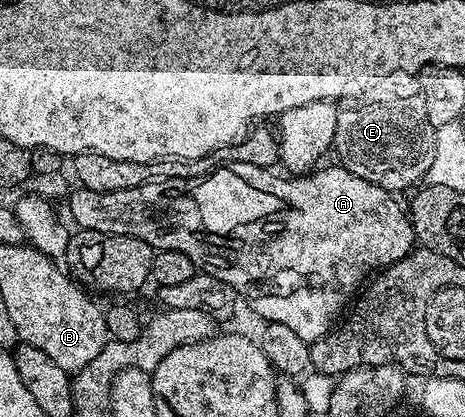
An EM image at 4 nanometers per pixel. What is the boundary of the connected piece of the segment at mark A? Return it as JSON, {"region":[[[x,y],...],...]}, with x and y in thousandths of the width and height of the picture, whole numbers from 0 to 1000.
{"region":[[[501,391],[499,400],[477,400],[486,405],[462,403],[432,429],[411,422],[357,424],[351,434],[325,429],[312,434],[301,448],[275,448],[275,458],[217,463],[168,448],[148,465],[146,487],[151,487],[153,516],[168,528],[163,535],[168,549],[239,559],[252,568],[290,568],[318,583],[335,602],[353,597],[387,602],[387,612],[404,612],[404,621],[413,621],[419,647],[465,662],[495,681],[505,693],[510,710],[523,724],[529,719],[566,760],[561,765],[566,772],[611,775],[626,794],[637,794],[637,803],[645,803],[645,813],[671,820],[688,815],[695,803],[720,787],[723,772],[738,758],[740,743],[746,739],[744,719],[753,710],[759,715],[772,700],[774,686],[798,657],[828,645],[847,626],[869,621],[895,588],[890,547],[882,540],[880,518],[869,508],[867,494],[865,501],[856,494],[856,482],[847,475],[854,470],[841,456],[809,448],[800,439],[791,439],[791,429],[774,429],[774,420],[757,420],[757,410],[735,403],[733,393],[716,393],[703,405],[677,403],[656,420],[596,424],[587,403],[561,405],[542,391]]]}

